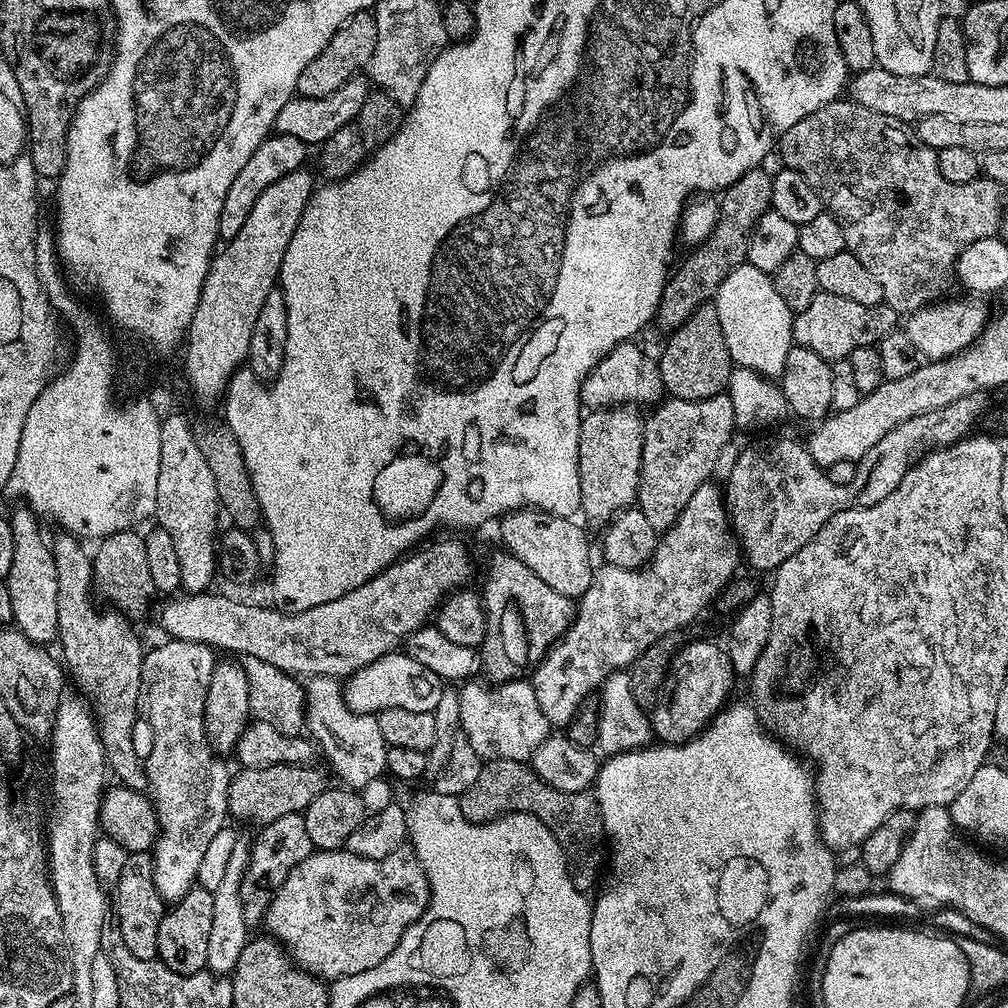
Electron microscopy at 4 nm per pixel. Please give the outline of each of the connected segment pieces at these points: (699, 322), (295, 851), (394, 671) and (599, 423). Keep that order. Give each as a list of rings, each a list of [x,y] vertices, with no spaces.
[[[709,302],[694,310],[681,328],[671,329],[669,336],[672,337],[664,353],[658,356],[665,393],[677,400],[709,400],[711,396],[721,395],[728,387],[734,365],[719,324],[717,305]]]
[[[301,813],[286,814],[283,818],[274,818],[274,822],[263,825],[260,832],[250,844],[248,853],[248,869],[242,878],[242,914],[246,914],[246,922],[256,926],[263,921],[266,910],[272,901],[272,895],[286,880],[286,874],[302,862],[314,850],[310,842],[310,834],[306,834],[306,822]]]
[[[393,650],[352,673],[343,681],[342,687],[352,712],[378,714],[382,710],[401,708],[432,713],[438,706],[438,698],[442,698],[446,684],[438,674],[434,674],[434,670],[410,658],[407,651]]]
[[[632,406],[593,408],[581,419],[578,434],[578,482],[580,483],[580,512],[599,526],[607,525],[620,512],[637,503],[636,491],[640,485],[642,466],[642,442],[644,441],[644,420]]]

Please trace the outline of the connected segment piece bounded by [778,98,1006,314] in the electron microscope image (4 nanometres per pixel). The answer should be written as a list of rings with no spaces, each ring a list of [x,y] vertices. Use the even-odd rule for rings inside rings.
[[[841,98],[830,102],[826,106],[814,110],[814,114],[806,114],[806,118],[802,118],[802,122],[794,122],[794,126],[790,126],[785,130],[784,135],[779,137],[778,151],[782,154],[785,168],[794,169],[795,172],[806,178],[806,182],[810,182],[810,186],[814,186],[814,190],[820,195],[823,207],[831,212],[832,217],[842,226],[847,251],[852,252],[854,258],[858,258],[858,262],[862,262],[862,266],[866,266],[866,270],[870,270],[870,274],[874,274],[874,279],[882,286],[884,303],[898,314],[911,314],[917,312],[919,308],[927,308],[929,304],[939,301],[945,295],[943,292],[947,290],[948,283],[953,283],[956,260],[962,254],[962,250],[966,250],[966,246],[970,246],[982,238],[997,235],[1000,230],[1000,219],[1006,214],[1006,208],[1000,201],[1002,189],[999,184],[987,178],[965,184],[946,182],[946,178],[942,178],[942,170],[938,170],[937,149],[921,142],[916,137],[915,131],[905,121],[895,120],[886,114],[878,114],[878,110],[870,110],[851,98]]]

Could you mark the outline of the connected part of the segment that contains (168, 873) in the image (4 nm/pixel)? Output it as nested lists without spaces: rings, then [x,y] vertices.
[[[165,639],[165,644],[160,644],[157,648],[149,647],[144,654],[142,662],[142,686],[138,690],[138,710],[136,711],[136,721],[134,722],[134,750],[138,750],[140,765],[144,767],[144,773],[148,779],[150,789],[150,799],[152,805],[156,808],[156,817],[160,823],[160,835],[152,847],[152,861],[154,862],[154,882],[158,887],[158,892],[166,902],[175,902],[185,896],[186,893],[196,884],[196,876],[199,869],[199,863],[202,862],[204,851],[207,849],[207,843],[218,834],[218,830],[229,823],[228,814],[228,782],[230,771],[223,764],[221,757],[214,754],[214,749],[210,743],[206,726],[204,725],[204,715],[206,714],[207,690],[210,688],[211,675],[214,674],[218,656],[209,645],[202,642],[186,642],[185,640]]]

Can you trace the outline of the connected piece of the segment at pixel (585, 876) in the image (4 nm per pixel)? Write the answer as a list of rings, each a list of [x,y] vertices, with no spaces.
[[[489,760],[470,790],[463,792],[458,799],[464,817],[475,824],[497,820],[510,812],[529,812],[532,816],[537,816],[560,841],[560,847],[568,858],[568,870],[576,889],[587,893],[588,887],[597,883],[606,860],[606,837],[595,791],[554,790],[554,786],[542,782],[542,778],[538,778],[538,774],[527,763],[518,760]]]

